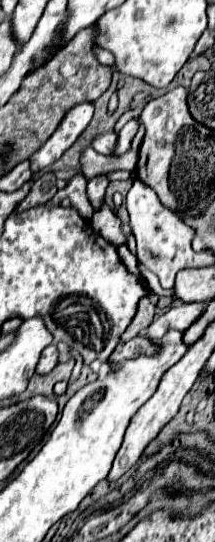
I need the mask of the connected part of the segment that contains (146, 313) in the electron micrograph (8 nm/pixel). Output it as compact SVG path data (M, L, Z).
M141 298L139 306L137 306L137 314L135 314L133 322L127 326L127 330L125 330L125 334L121 338L131 340L133 336L137 336L143 328L147 328L153 322L153 316L155 316L155 306L151 304L149 298Z

